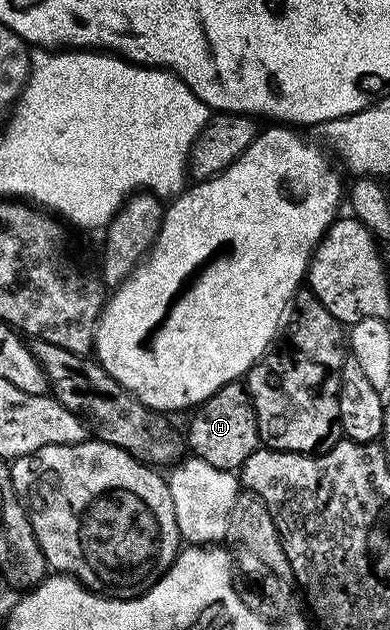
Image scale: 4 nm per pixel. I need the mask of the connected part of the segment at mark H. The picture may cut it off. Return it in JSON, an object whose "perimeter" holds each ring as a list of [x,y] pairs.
{"perimeter":[[[243,383],[223,384],[211,398],[199,405],[191,416],[188,440],[186,436],[187,451],[218,470],[235,473],[246,462],[246,458],[256,452],[260,444],[252,399],[248,397],[248,389]]]}

